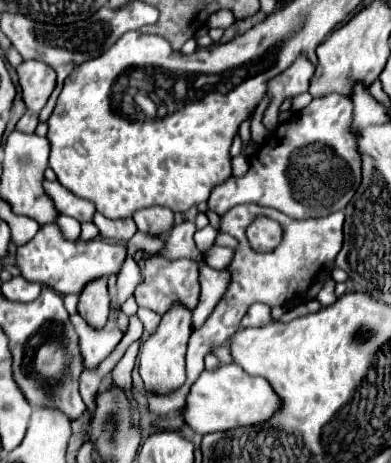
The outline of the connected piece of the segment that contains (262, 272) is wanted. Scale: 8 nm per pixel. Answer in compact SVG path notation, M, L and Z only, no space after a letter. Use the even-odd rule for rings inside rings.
M236 205L226 215L222 215L220 231L230 233L232 237L236 237L240 241L240 245L234 253L234 261L228 267L228 271L232 273L232 283L230 283L226 295L222 297L222 301L216 305L216 309L208 317L208 321L200 329L196 329L189 338L185 357L186 381L184 381L184 385L170 395L148 397L146 411L152 415L166 415L174 409L184 407L186 395L188 395L192 383L204 371L204 357L208 353L214 353L216 347L226 345L230 341L230 335L234 335L240 329L240 321L252 303L264 303L268 307L282 307L282 305L290 303L292 297L304 295L308 291L308 287L312 285L312 281L316 279L316 275L322 271L322 267L326 267L330 261L336 259L336 255L342 247L342 239L344 239L342 225L344 225L344 211L338 211L328 217L320 217L320 219L292 219L292 217L288 217L276 209L268 209L268 207ZM258 215L280 217L280 225L284 231L280 245L268 253L256 253L246 239L246 227Z

